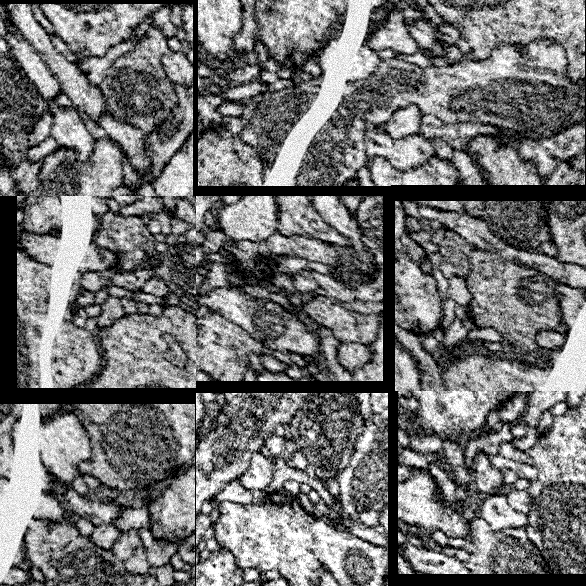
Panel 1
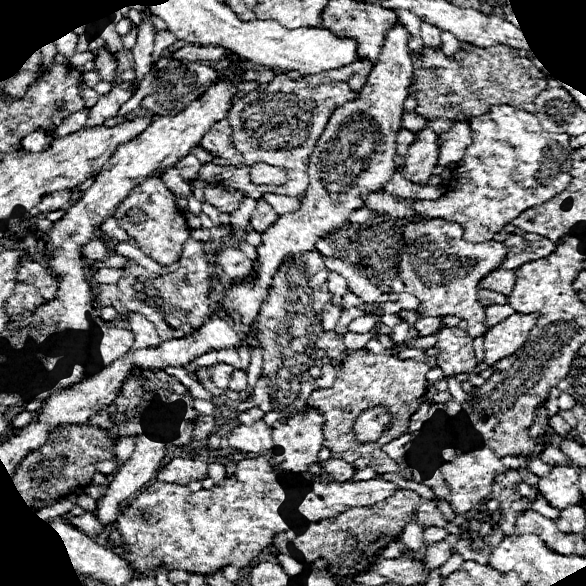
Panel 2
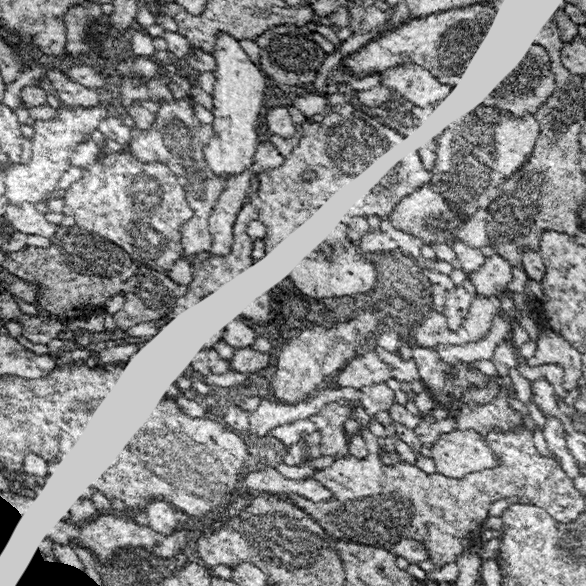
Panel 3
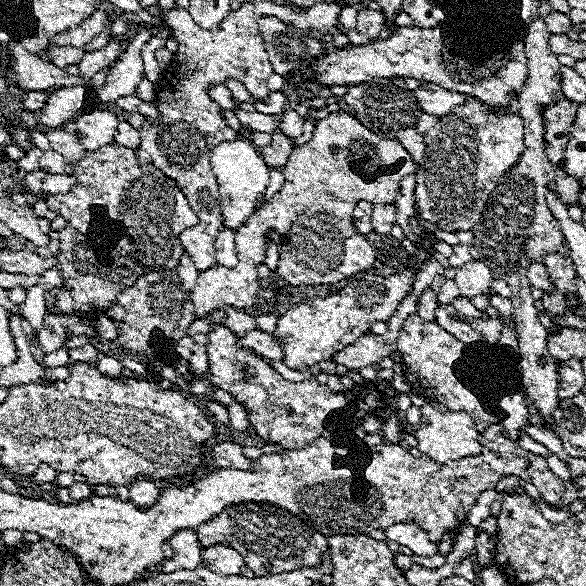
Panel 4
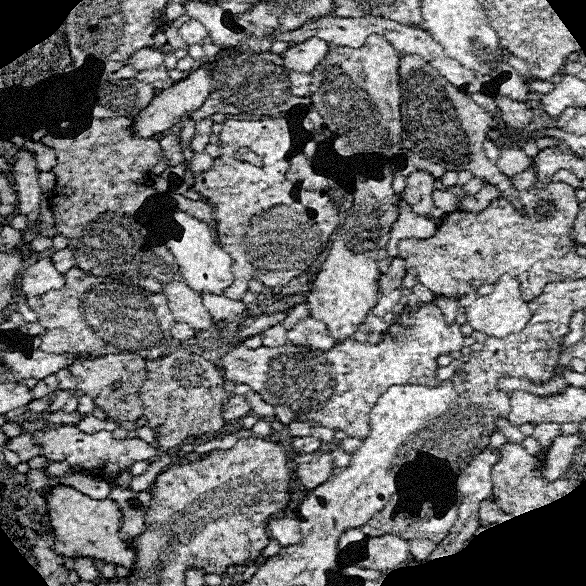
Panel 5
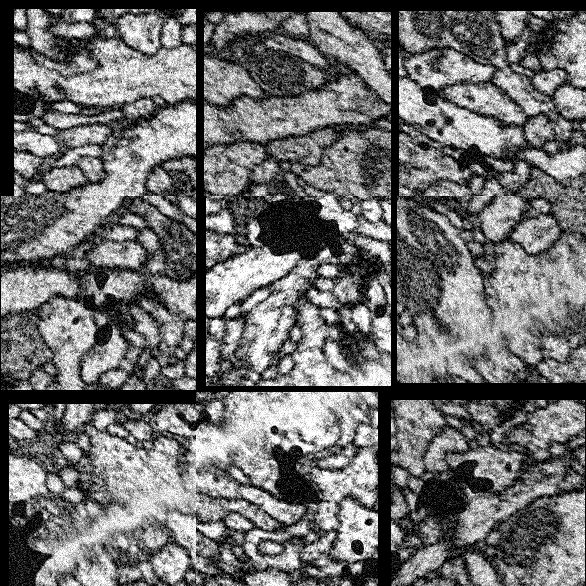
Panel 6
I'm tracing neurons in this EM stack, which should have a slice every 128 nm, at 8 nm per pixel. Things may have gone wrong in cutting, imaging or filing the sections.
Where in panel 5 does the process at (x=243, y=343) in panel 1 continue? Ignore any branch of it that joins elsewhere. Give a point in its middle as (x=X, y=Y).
(x=544, y=434)

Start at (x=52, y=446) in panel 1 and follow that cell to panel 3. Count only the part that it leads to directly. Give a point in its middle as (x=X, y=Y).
(x=239, y=85)

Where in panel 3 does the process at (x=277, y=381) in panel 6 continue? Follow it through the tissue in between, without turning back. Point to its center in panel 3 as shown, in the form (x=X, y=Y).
(x=367, y=370)

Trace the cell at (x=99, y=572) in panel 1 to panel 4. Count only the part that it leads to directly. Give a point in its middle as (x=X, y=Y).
(x=284, y=413)

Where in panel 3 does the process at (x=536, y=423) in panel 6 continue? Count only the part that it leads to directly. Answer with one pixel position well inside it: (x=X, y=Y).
(x=374, y=504)

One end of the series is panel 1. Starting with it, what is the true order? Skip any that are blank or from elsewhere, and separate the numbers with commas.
1, 5, 4, 3, 2, 6

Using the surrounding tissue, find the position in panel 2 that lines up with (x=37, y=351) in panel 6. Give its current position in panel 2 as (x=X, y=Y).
(x=98, y=452)

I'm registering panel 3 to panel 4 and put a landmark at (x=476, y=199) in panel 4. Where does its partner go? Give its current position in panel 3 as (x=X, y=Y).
(x=483, y=205)

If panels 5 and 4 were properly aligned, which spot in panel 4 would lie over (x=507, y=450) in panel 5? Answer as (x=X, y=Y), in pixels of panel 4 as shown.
(x=373, y=546)

